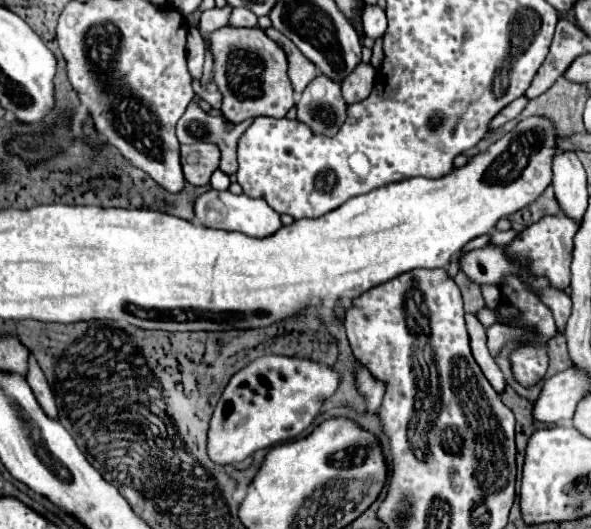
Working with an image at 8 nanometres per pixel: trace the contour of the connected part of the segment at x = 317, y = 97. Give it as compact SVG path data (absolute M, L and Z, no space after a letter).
M319 74L297 102L297 120L305 122L317 134L333 136L345 122L345 108L339 82L331 82L331 78Z

